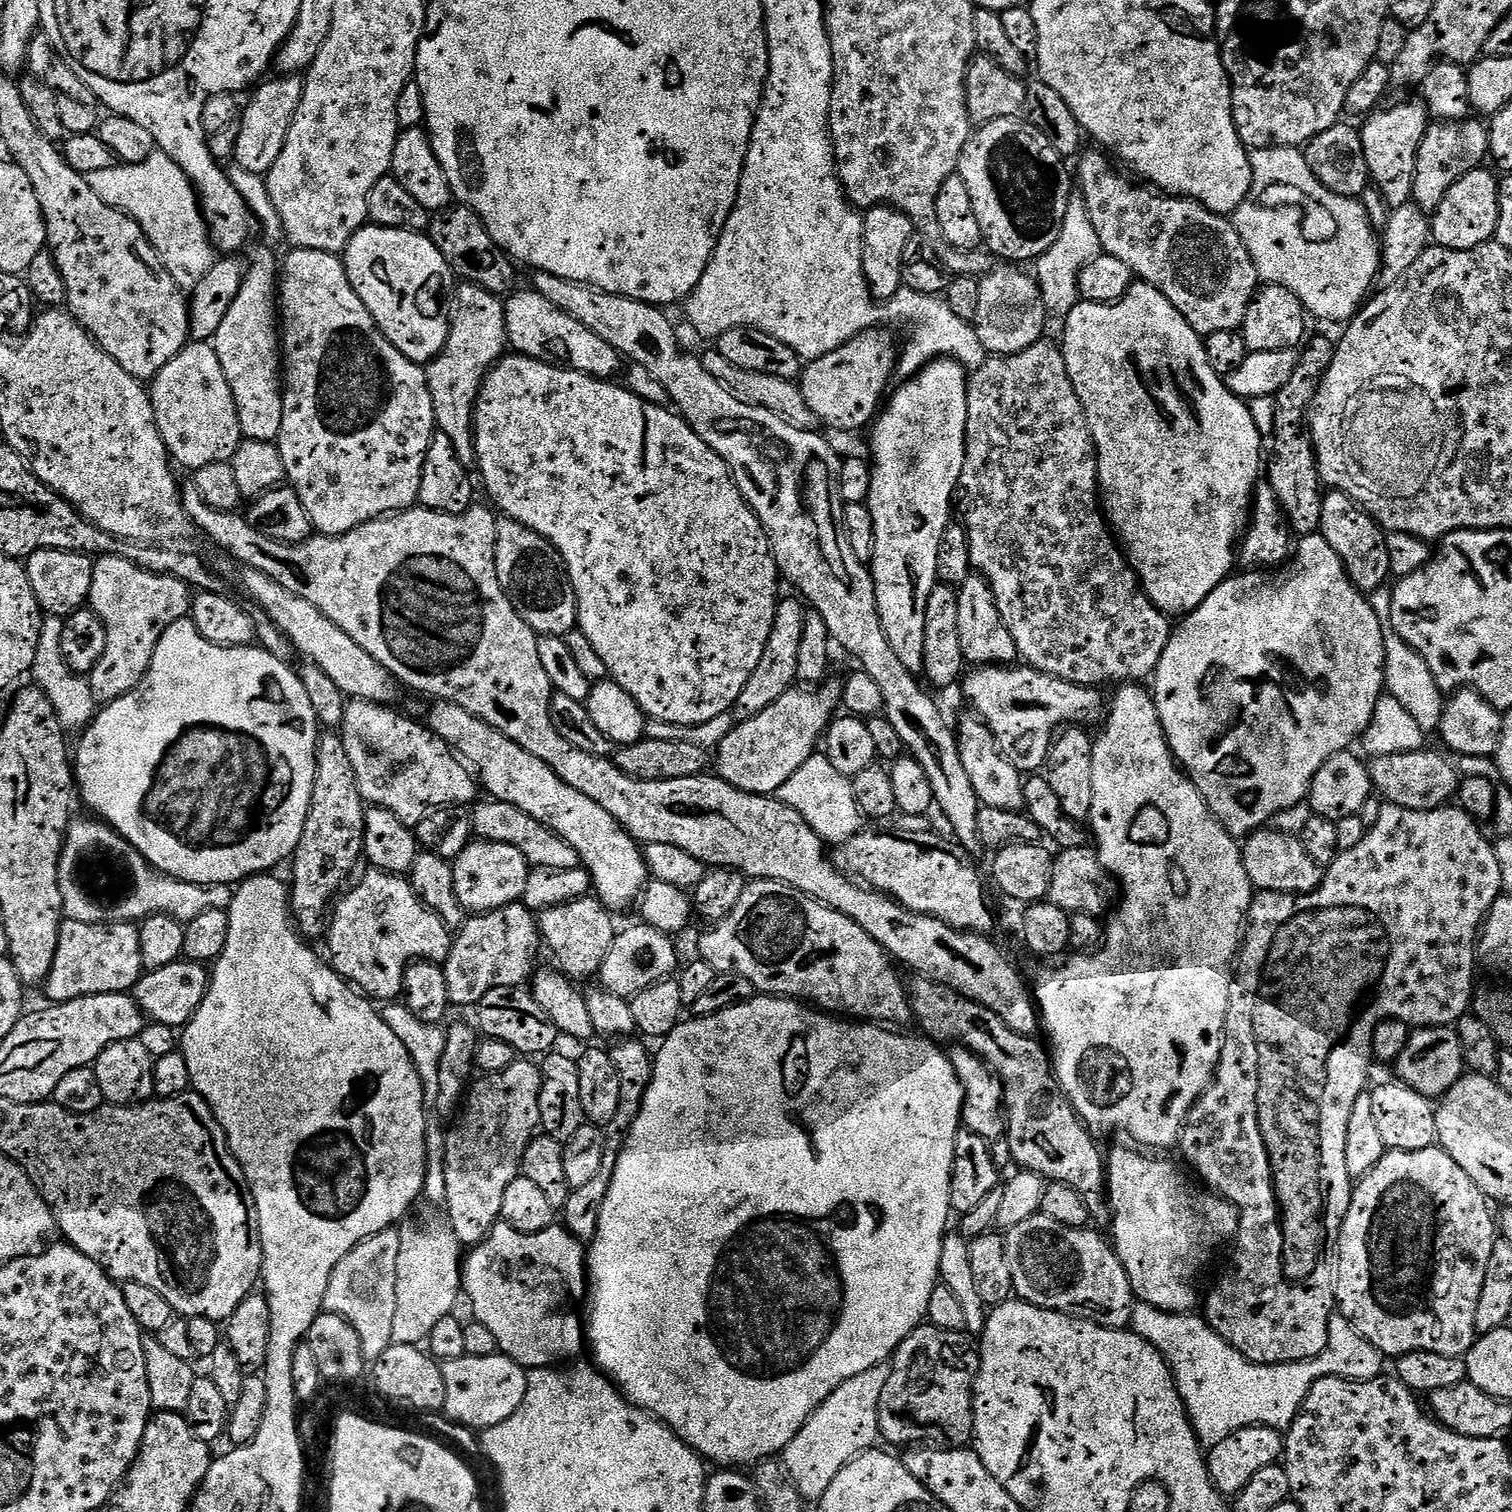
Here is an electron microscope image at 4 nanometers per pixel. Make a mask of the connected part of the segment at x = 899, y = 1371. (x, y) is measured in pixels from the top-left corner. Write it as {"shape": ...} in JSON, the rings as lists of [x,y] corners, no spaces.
{"shape":[[[923,1323],[915,1328],[907,1338],[897,1346],[896,1351],[890,1357],[892,1373],[886,1386],[882,1389],[882,1398],[878,1402],[878,1418],[880,1419],[880,1435],[892,1444],[904,1444],[903,1446],[943,1446],[946,1448],[967,1448],[973,1443],[972,1431],[974,1430],[974,1410],[972,1398],[974,1395],[974,1374],[980,1370],[980,1354],[975,1343],[968,1341],[969,1337],[962,1332],[951,1332],[935,1328],[930,1323]]]}

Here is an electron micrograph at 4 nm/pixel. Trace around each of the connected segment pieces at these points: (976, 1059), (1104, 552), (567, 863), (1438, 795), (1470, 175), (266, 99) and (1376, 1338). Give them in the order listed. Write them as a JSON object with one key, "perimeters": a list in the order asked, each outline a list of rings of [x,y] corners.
{"perimeters":[[[[952,1046],[947,1049],[947,1054],[948,1061],[952,1063],[958,1074],[958,1082],[962,1086],[964,1095],[960,1115],[963,1127],[978,1134],[978,1138],[982,1138],[982,1142],[988,1144],[997,1168],[1007,1170],[1008,1167],[1013,1167],[1014,1161],[1008,1141],[1008,1117],[1004,1115],[1004,1083],[998,1079],[992,1067],[981,1056],[974,1054],[968,1048]]],[[[1042,338],[1034,346],[1013,356],[989,355],[984,364],[971,373],[968,382],[966,442],[958,489],[958,512],[959,508],[964,515],[962,523],[970,542],[972,567],[992,587],[998,614],[1002,614],[1002,622],[1006,622],[1006,630],[1010,630],[1010,635],[1014,638],[1014,646],[1018,646],[1018,657],[1027,667],[1057,676],[1066,682],[1089,686],[1105,686],[1104,684],[1123,686],[1129,682],[1144,682],[1144,679],[1147,681],[1155,673],[1158,662],[1162,658],[1162,650],[1166,650],[1172,637],[1174,624],[1145,594],[1136,571],[1128,563],[1127,555],[1110,531],[1098,495],[1096,448],[1092,444],[1092,435],[1088,429],[1088,419],[1082,402],[1070,382],[1070,374],[1066,374],[1064,353],[1059,343],[1051,344],[1048,338]]],[[[480,798],[471,805],[470,811],[472,831],[479,839],[506,842],[506,846],[514,846],[532,868],[574,870],[581,867],[578,850],[574,850],[574,846],[570,846],[570,842],[563,840],[557,832],[550,830],[542,822],[538,822],[538,818],[530,818],[530,814],[526,814],[526,810],[518,810],[518,806],[507,804],[501,800]]],[[[1425,746],[1418,750],[1410,750],[1402,754],[1386,754],[1374,756],[1367,761],[1368,773],[1372,779],[1372,787],[1387,803],[1406,806],[1406,810],[1434,810],[1445,807],[1448,800],[1460,791],[1461,773],[1456,773],[1456,768],[1440,752],[1431,752],[1431,747]]],[[[1488,166],[1470,170],[1466,174],[1462,174],[1462,178],[1458,178],[1458,182],[1454,182],[1454,186],[1450,186],[1450,190],[1446,190],[1446,198],[1442,198],[1438,210],[1431,213],[1431,243],[1437,248],[1446,250],[1472,252],[1474,246],[1482,246],[1495,237],[1498,230],[1499,213],[1500,180],[1497,173]]],[[[280,74],[275,78],[277,80],[265,79],[255,89],[257,92],[249,98],[248,104],[246,100],[238,117],[234,160],[235,163],[240,163],[238,168],[241,172],[253,172],[259,176],[264,176],[272,169],[274,162],[278,162],[278,154],[282,154],[286,134],[290,130],[294,114],[302,102],[302,94],[304,93],[303,75],[285,76]]],[[[1439,1146],[1426,1150],[1409,1152],[1385,1151],[1382,1162],[1374,1166],[1355,1185],[1350,1202],[1350,1210],[1344,1219],[1340,1231],[1340,1251],[1338,1253],[1338,1286],[1336,1303],[1339,1315],[1345,1316],[1370,1341],[1385,1358],[1399,1358],[1414,1350],[1430,1350],[1434,1354],[1467,1356],[1478,1335],[1476,1319],[1478,1318],[1478,1300],[1482,1298],[1482,1282],[1486,1282],[1486,1266],[1490,1266],[1490,1254],[1494,1254],[1494,1242],[1498,1238],[1498,1220],[1492,1217],[1493,1205],[1484,1191],[1450,1158],[1450,1154]]]]}

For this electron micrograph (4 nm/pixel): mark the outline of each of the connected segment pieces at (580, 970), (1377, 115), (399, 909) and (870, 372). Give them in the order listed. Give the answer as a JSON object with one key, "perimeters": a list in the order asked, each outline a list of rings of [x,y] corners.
{"perimeters":[[[[589,894],[578,898],[574,902],[566,902],[562,906],[552,906],[545,912],[539,913],[538,923],[540,926],[540,935],[543,943],[552,951],[552,956],[556,959],[555,967],[563,972],[569,980],[581,982],[599,977],[602,970],[602,962],[606,962],[606,954],[610,954],[610,946],[614,946],[618,925],[615,924],[613,913],[608,911],[607,906],[595,895]]],[[[1420,98],[1404,100],[1401,104],[1390,104],[1377,108],[1371,116],[1367,117],[1363,121],[1364,128],[1361,127],[1359,133],[1362,138],[1362,154],[1366,154],[1366,166],[1371,183],[1380,189],[1380,193],[1386,198],[1389,209],[1393,209],[1412,203],[1414,170],[1418,166],[1418,146],[1422,146],[1422,138],[1428,129],[1430,117],[1428,107]]],[[[368,870],[358,880],[331,909],[327,921],[327,959],[334,971],[365,997],[376,1002],[396,1002],[404,995],[404,979],[409,966],[417,960],[443,965],[452,949],[454,932],[434,910],[425,906],[418,894],[414,894],[411,879],[395,876],[393,872]]],[[[888,326],[867,328],[850,342],[838,346],[838,350],[830,350],[830,354],[822,354],[822,358],[803,365],[798,381],[802,398],[806,398],[806,406],[814,410],[821,425],[836,432],[856,432],[875,421],[889,391],[888,379],[898,368],[898,340],[896,344],[891,331],[895,332]]]]}

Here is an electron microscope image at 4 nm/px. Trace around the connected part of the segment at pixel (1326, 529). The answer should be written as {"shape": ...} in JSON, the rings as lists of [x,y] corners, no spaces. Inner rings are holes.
{"shape":[[[1329,491],[1322,502],[1322,522],[1320,536],[1330,542],[1334,554],[1342,558],[1342,566],[1348,575],[1348,581],[1359,592],[1370,594],[1389,583],[1390,553],[1386,550],[1388,537],[1383,528],[1369,512],[1355,504],[1345,492]]]}

